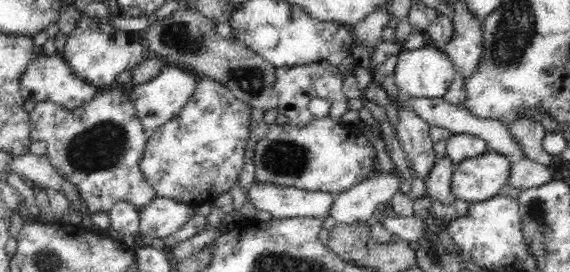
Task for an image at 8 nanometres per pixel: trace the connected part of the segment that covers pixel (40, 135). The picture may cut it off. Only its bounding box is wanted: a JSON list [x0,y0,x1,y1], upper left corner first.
[29,85,155,213]

